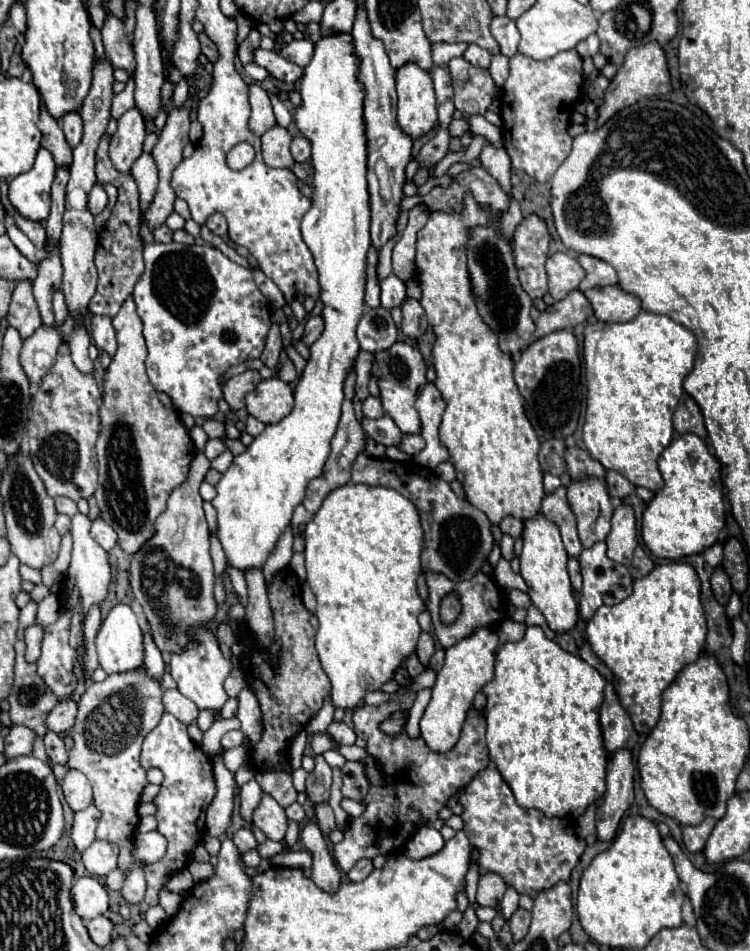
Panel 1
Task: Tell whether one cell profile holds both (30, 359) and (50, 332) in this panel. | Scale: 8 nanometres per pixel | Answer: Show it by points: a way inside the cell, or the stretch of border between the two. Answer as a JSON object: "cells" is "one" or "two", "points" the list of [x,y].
{"cells":"one","points":[[28,349]]}

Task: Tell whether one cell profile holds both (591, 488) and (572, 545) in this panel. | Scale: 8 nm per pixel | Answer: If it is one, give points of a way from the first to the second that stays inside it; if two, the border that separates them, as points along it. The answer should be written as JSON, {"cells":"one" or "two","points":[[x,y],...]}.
{"cells":"two","points":[[567,483],[567,499],[569,500],[569,505],[571,506],[573,513],[575,514],[578,536],[581,545],[584,548]]}

